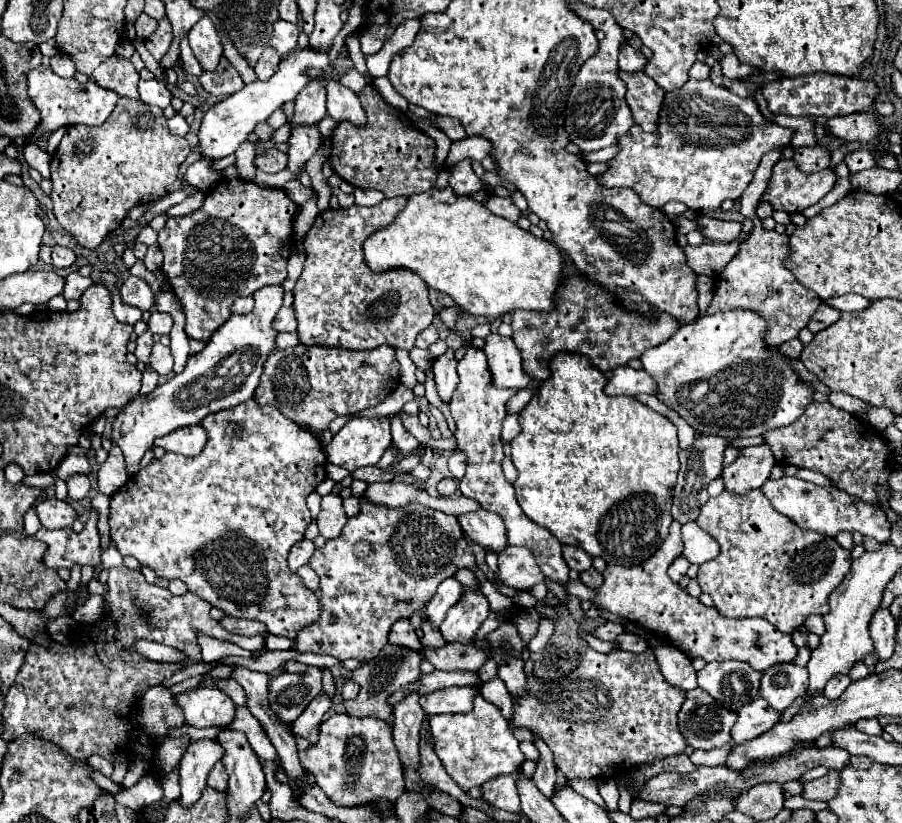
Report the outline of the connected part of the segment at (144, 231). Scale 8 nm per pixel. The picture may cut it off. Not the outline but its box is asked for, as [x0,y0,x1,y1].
[135,224,157,244]

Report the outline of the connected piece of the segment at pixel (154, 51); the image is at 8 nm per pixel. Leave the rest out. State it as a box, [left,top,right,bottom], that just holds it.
[145,18,173,62]

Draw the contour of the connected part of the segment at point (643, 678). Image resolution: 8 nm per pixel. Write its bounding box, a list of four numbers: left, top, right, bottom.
[513,650,687,780]

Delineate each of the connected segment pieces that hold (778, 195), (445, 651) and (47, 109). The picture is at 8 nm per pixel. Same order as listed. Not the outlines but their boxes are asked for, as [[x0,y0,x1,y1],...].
[[765,160,835,214],[423,644,487,670],[27,66,119,140]]

